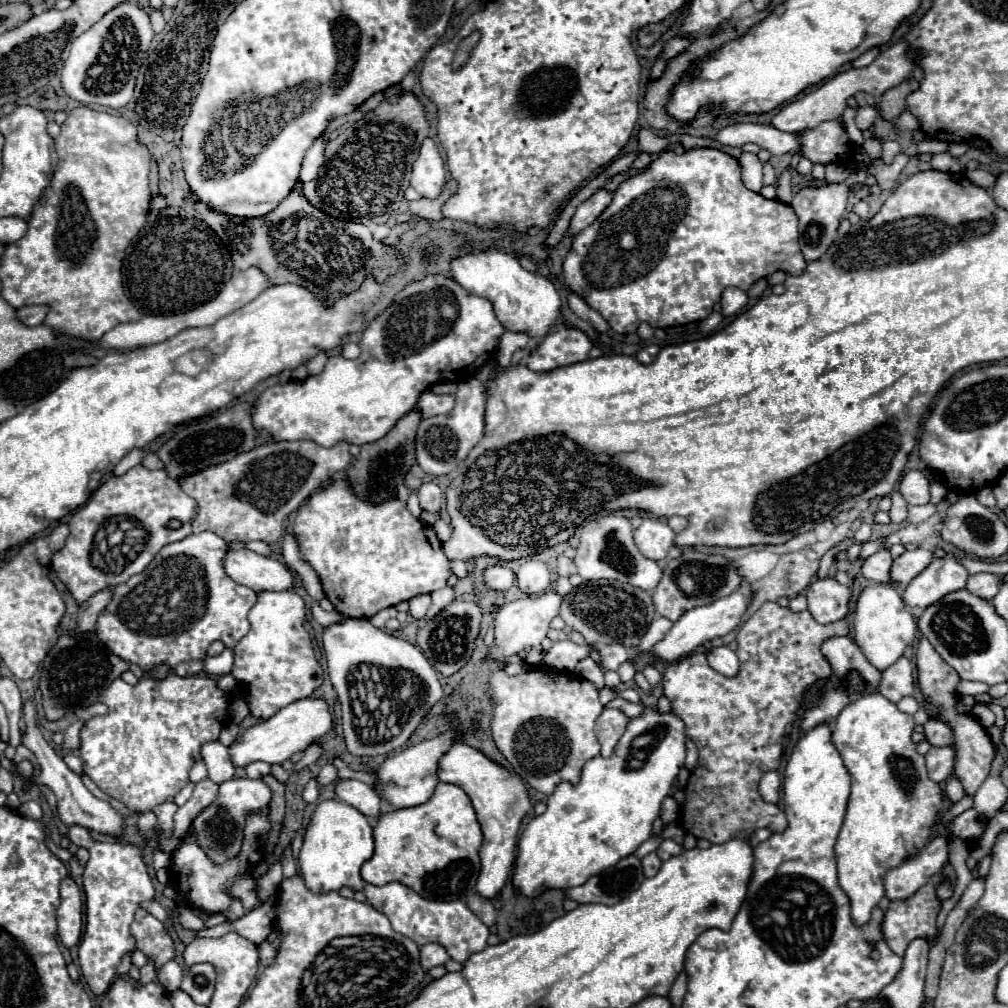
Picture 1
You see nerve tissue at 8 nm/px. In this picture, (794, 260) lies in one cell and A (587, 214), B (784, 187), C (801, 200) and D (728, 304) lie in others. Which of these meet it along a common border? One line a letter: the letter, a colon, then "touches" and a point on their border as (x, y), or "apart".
A: touches (598, 217)
B: touches (782, 201)
C: touches (798, 233)
D: touches (731, 286)

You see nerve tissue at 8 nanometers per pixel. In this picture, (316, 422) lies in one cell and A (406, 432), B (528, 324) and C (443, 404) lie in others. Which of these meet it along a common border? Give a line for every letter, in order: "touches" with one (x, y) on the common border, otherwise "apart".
A: touches (389, 430)
B: touches (481, 297)
C: touches (419, 396)

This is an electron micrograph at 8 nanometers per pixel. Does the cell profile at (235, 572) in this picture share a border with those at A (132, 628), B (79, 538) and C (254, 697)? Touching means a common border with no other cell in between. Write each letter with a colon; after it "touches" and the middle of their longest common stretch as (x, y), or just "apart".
A: touches (233, 579)
B: apart
C: touches (276, 591)

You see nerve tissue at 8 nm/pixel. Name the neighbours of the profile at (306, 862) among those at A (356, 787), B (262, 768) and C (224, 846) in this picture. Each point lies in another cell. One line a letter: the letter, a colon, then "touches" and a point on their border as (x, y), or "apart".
A: touches (355, 808)
B: apart
C: apart

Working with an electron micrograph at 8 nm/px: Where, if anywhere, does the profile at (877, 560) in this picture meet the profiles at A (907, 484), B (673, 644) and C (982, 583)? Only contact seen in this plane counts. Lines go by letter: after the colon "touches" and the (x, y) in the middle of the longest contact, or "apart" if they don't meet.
A: apart
B: apart
C: apart

